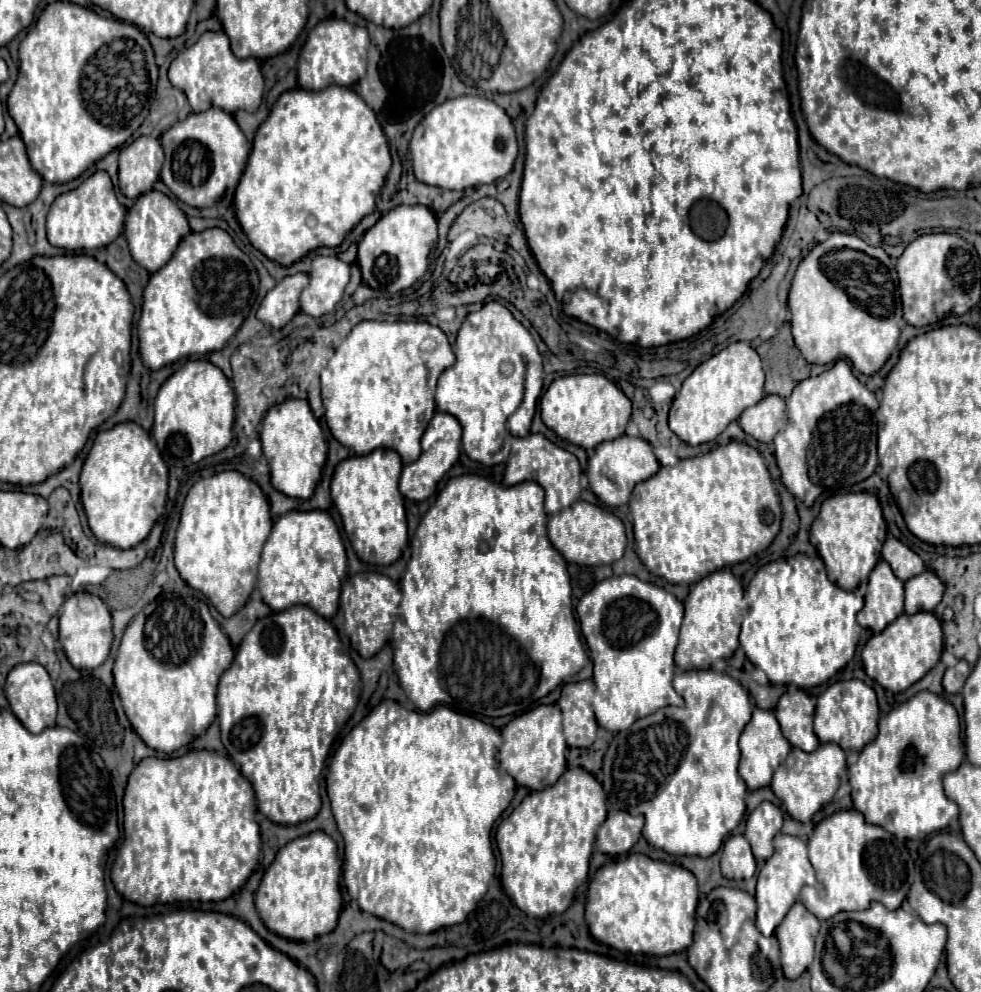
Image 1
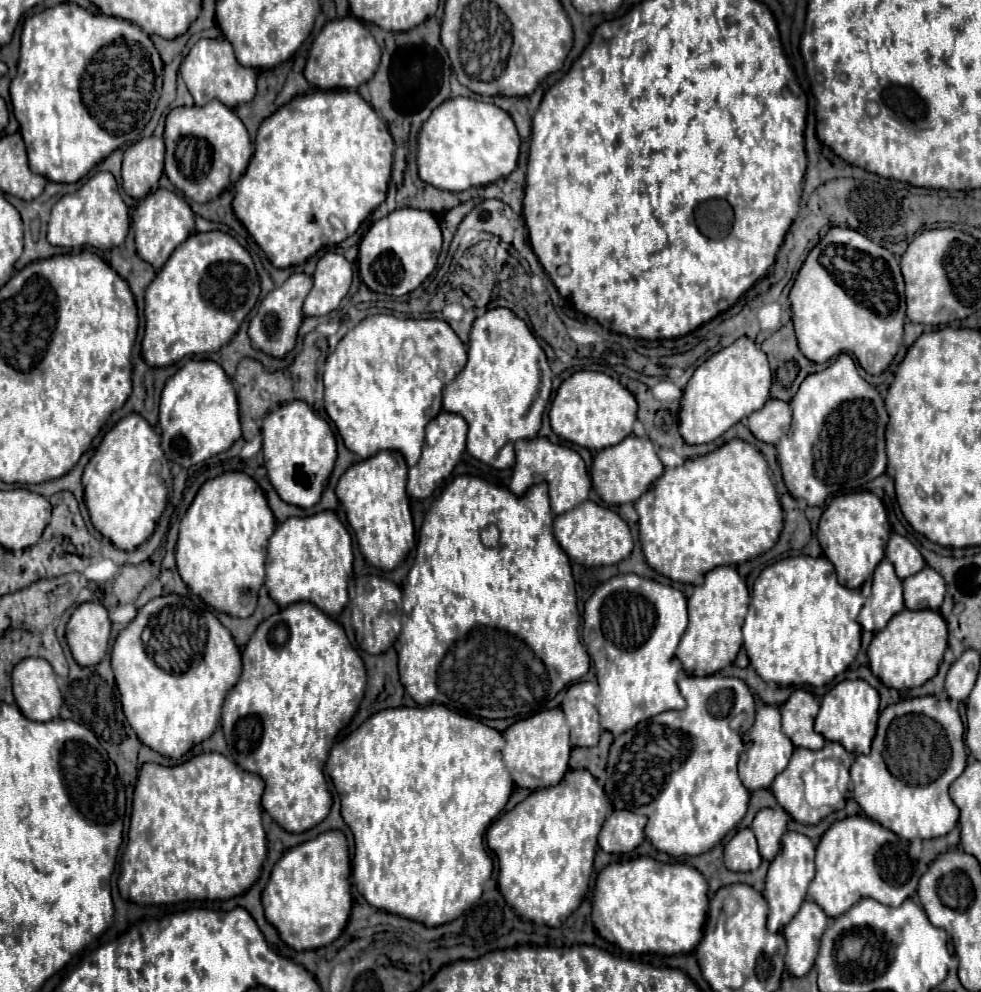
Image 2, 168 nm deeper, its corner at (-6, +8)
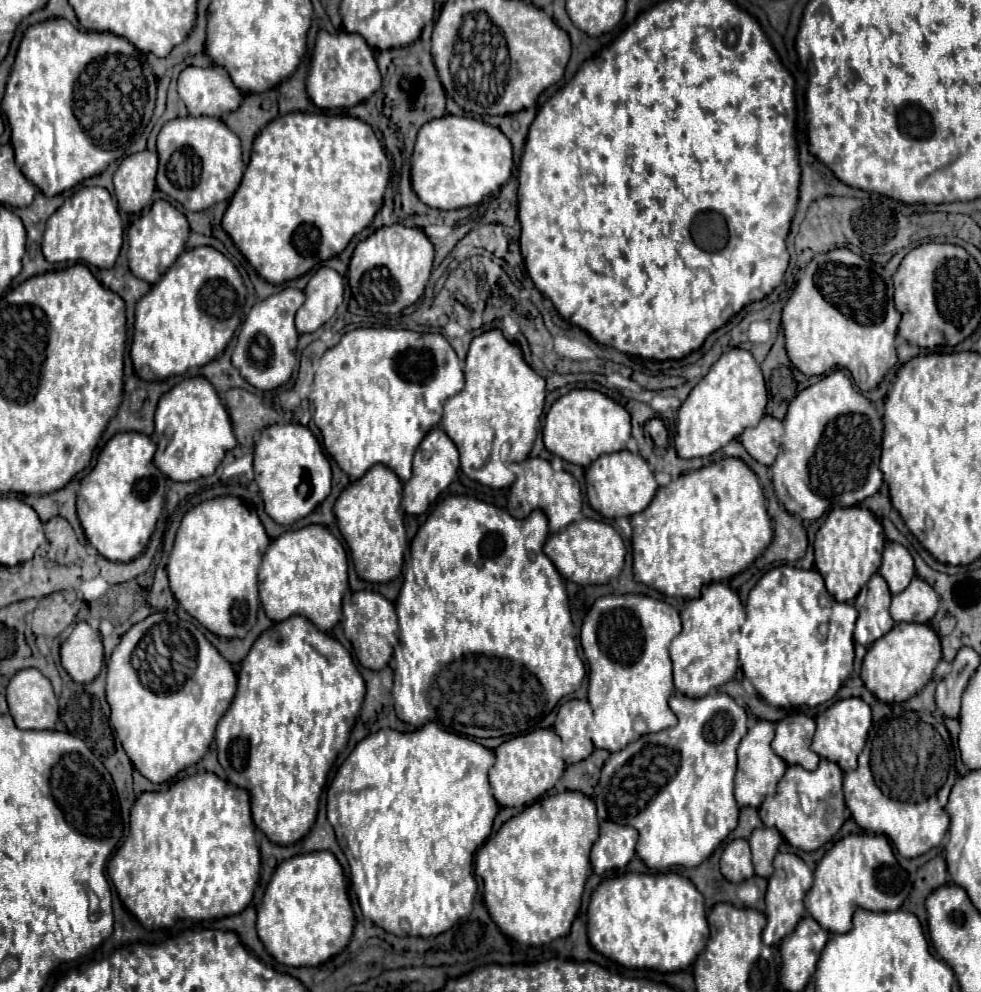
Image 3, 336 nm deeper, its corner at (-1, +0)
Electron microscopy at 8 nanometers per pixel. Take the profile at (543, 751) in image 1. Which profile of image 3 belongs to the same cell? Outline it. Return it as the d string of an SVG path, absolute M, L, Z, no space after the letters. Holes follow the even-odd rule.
M536 729L532 733L508 739L494 749L496 765L490 769L490 785L494 789L496 801L502 807L522 807L534 803L546 791L550 791L564 771L564 761L554 751L554 747L560 743L562 741L554 729Z

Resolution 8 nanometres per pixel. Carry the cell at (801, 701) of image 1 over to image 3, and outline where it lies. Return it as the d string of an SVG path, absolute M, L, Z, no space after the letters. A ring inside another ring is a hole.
M804 713L788 715L776 723L776 737L772 747L788 765L802 765L804 769L812 771L820 761L820 757L810 749L814 729L816 723L812 717Z

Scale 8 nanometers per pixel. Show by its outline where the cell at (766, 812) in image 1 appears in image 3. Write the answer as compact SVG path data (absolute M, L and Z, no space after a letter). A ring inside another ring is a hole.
M758 827L752 831L748 843L752 849L752 863L756 875L768 879L772 875L772 861L778 851L782 835L776 827Z

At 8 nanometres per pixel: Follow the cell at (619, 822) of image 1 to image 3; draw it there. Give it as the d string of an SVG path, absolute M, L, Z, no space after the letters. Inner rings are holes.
M604 821L600 825L600 837L590 851L590 861L594 871L606 873L610 869L624 869L628 861L636 855L634 851L636 841L638 841L636 829Z

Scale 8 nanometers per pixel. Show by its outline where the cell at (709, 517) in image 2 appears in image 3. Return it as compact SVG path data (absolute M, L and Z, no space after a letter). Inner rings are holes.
M724 457L724 459L716 461L716 463L710 463L708 467L702 467L702 469L696 469L696 471L690 471L690 473L680 475L678 479L670 481L666 487L660 487L658 493L656 493L656 497L652 499L652 503L650 503L644 511L640 511L640 513L636 513L636 515L630 517L630 525L632 525L632 529L634 529L634 533L632 533L634 579L640 581L640 583L644 583L644 585L648 585L648 587L652 587L652 589L656 589L656 591L660 591L660 593L664 593L664 595L682 597L682 599L696 599L696 597L700 597L700 587L702 587L704 583L710 583L710 581L728 581L728 579L732 579L734 575L738 575L740 571L748 569L748 567L756 561L756 557L760 557L762 551L764 551L764 549L770 545L770 541L772 541L772 519L768 517L768 511L766 511L766 497L764 497L764 493L762 493L762 487L760 487L760 483L758 483L758 477L756 477L756 473L754 473L742 459L738 459L738 457Z

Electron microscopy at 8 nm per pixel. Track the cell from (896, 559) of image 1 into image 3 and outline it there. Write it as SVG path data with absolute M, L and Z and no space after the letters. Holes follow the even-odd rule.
M888 543L884 549L884 555L882 555L882 565L880 565L878 573L886 579L890 591L896 595L896 593L904 591L908 587L908 583L914 579L914 575L916 575L914 559L904 545Z

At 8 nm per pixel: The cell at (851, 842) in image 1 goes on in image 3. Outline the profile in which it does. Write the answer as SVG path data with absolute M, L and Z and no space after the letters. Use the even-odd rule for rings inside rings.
M850 833L850 835L842 837L840 841L836 841L834 847L830 851L826 851L826 855L818 861L818 865L814 869L814 883L804 897L804 905L808 915L812 915L816 921L820 921L820 925L824 929L828 929L830 933L848 933L852 929L852 911L856 907L862 907L868 911L896 911L908 899L910 891L912 891L912 881L910 881L908 873L898 865L894 851L884 835Z

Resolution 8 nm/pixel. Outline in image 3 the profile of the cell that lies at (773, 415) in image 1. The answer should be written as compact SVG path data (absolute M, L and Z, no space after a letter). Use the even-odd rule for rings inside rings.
M766 415L756 427L744 429L740 435L740 441L744 449L760 463L770 465L776 459L780 437L784 433L784 425L780 419Z

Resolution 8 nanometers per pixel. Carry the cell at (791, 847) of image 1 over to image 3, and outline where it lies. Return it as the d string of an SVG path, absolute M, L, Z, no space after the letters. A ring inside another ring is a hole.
M778 853L774 859L774 875L768 879L768 889L766 889L766 927L762 933L762 941L766 945L778 947L782 937L788 935L796 923L804 917L804 893L812 887L812 869L794 853Z

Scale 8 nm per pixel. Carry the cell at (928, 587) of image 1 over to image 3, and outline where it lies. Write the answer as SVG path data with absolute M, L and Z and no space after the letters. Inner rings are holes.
M914 577L912 585L908 585L904 593L898 593L892 597L890 613L896 623L902 623L902 621L928 623L938 611L938 603L940 603L940 597L934 591L934 587L920 577Z

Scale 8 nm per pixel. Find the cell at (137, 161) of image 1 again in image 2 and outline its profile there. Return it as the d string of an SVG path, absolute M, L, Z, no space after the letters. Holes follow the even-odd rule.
M149 137L133 143L123 153L123 189L129 197L141 199L149 195L163 175L165 143L159 137Z

